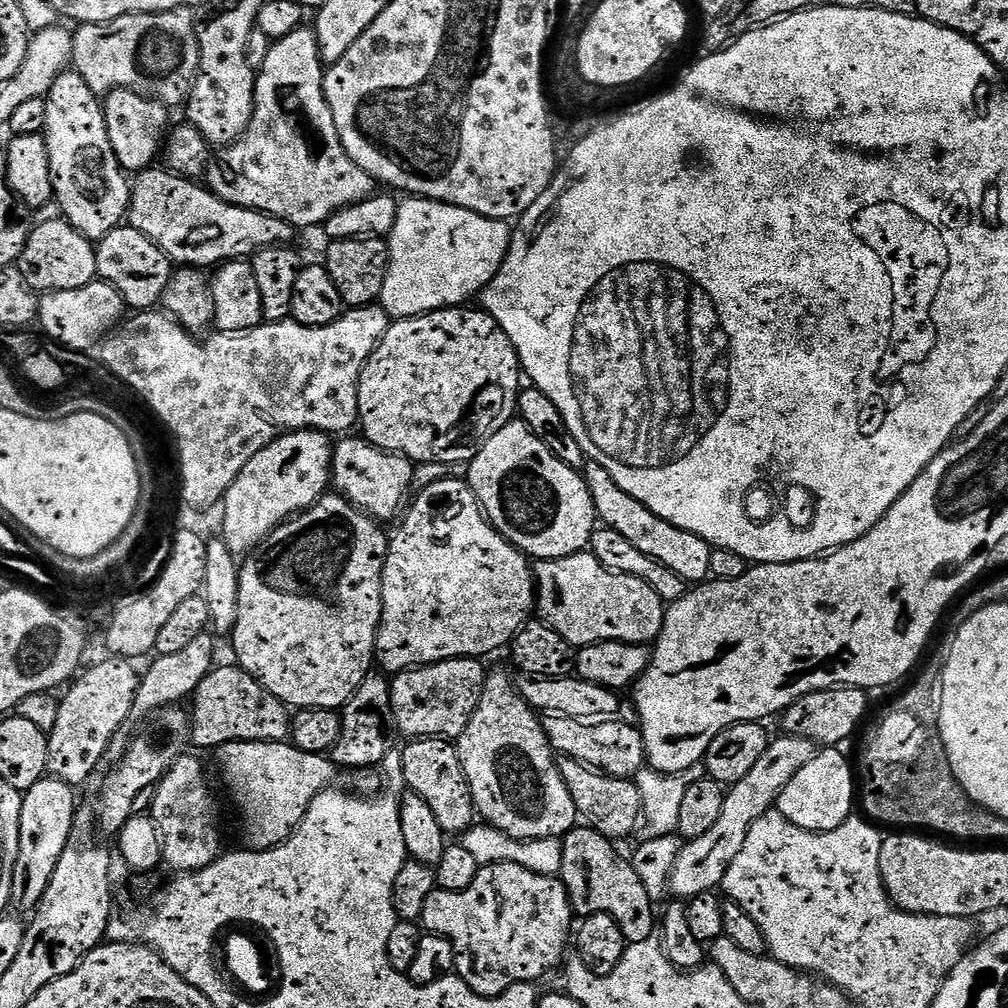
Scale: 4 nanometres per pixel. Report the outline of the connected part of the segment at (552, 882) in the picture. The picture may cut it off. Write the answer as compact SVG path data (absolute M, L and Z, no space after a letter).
M487 864L481 867L480 873L474 878L474 882L470 882L470 886L466 886L466 890L458 890L457 892L447 892L441 888L430 894L430 898L426 898L426 910L422 910L419 918L425 933L433 936L445 936L454 946L454 954L456 955L455 975L459 979L464 980L470 986L470 990L474 990L480 996L501 996L510 986L515 984L530 984L540 982L540 979L547 974L551 968L559 969L565 963L566 955L564 951L569 951L570 937L574 932L574 913L572 903L568 897L566 886L555 876L543 876L532 870L526 869L524 866L514 864Z

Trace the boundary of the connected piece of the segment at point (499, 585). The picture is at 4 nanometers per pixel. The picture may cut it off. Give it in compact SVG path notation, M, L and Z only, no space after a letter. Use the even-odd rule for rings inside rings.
M439 480L430 486L420 488L410 507L403 515L404 525L391 533L388 541L388 557L382 570L382 618L376 635L376 660L385 673L407 672L409 668L422 668L425 664L437 664L443 660L485 658L499 648L507 649L512 639L533 619L536 606L536 577L529 557L511 544L501 532L485 518L478 498L472 492L467 480Z

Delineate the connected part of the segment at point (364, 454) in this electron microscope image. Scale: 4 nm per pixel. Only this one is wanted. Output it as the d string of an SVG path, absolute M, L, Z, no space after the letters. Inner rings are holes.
M352 438L341 439L344 441L341 444L339 441L333 447L331 487L339 495L345 496L356 508L368 513L373 520L387 522L394 519L396 515L399 517L414 492L416 468L413 461L393 452L375 448L366 439L348 439Z

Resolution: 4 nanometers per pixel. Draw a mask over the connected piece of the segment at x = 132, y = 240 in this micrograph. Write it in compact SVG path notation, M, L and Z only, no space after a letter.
M121 226L110 230L106 238L96 244L96 274L103 283L114 286L125 305L132 310L152 310L163 301L164 291L170 282L174 265L161 248L146 234Z

